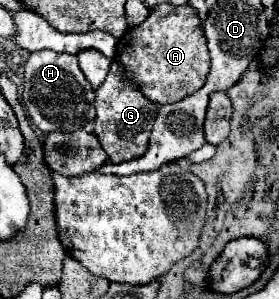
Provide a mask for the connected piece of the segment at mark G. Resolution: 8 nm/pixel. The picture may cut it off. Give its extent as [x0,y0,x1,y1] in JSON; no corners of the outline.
[94,61,158,163]

